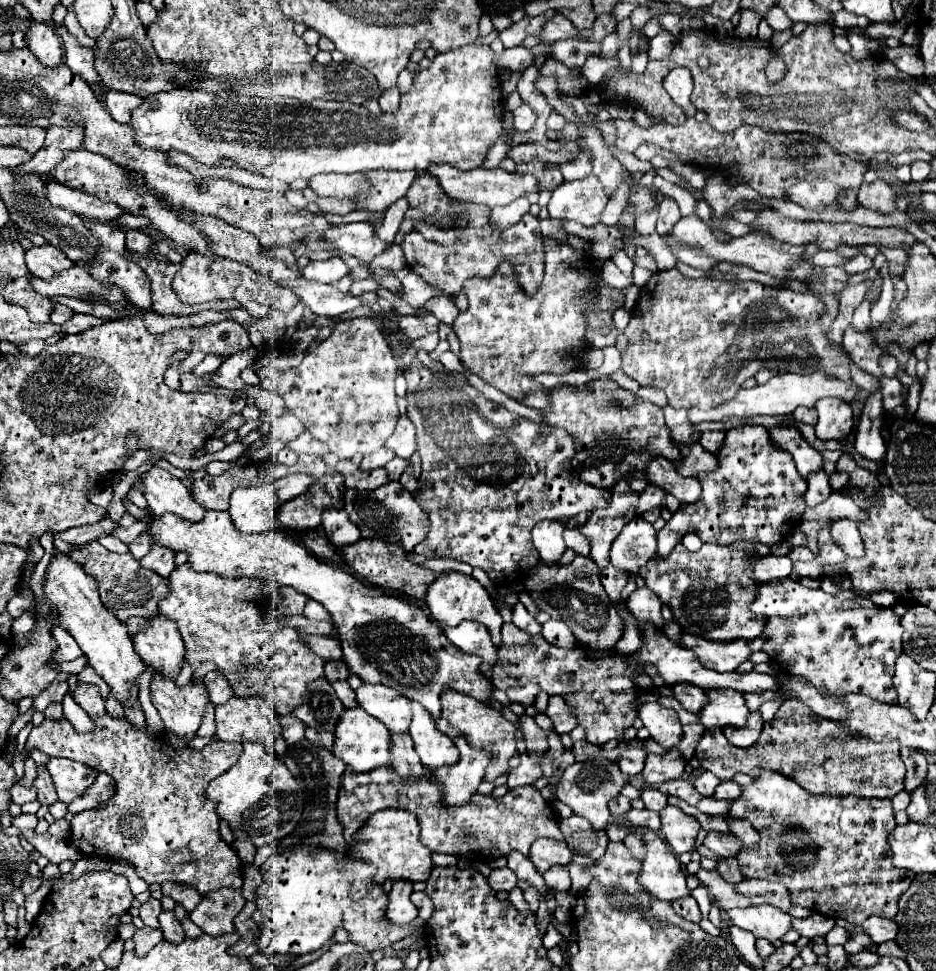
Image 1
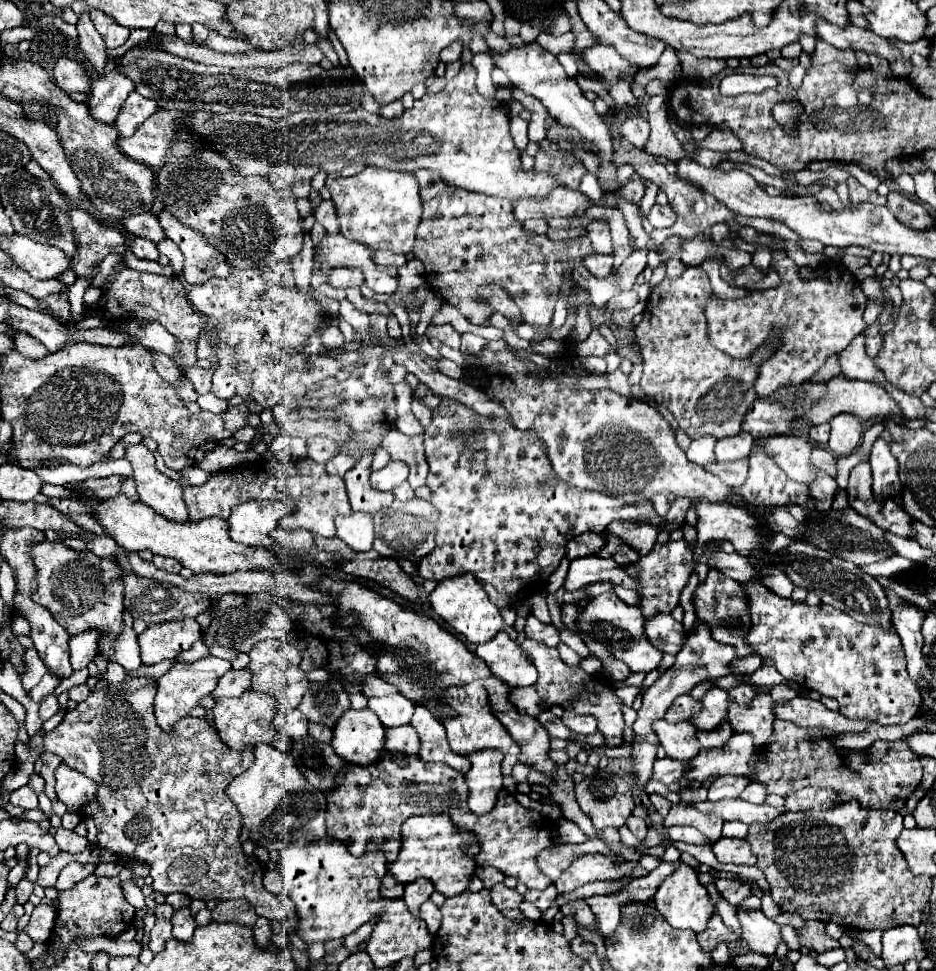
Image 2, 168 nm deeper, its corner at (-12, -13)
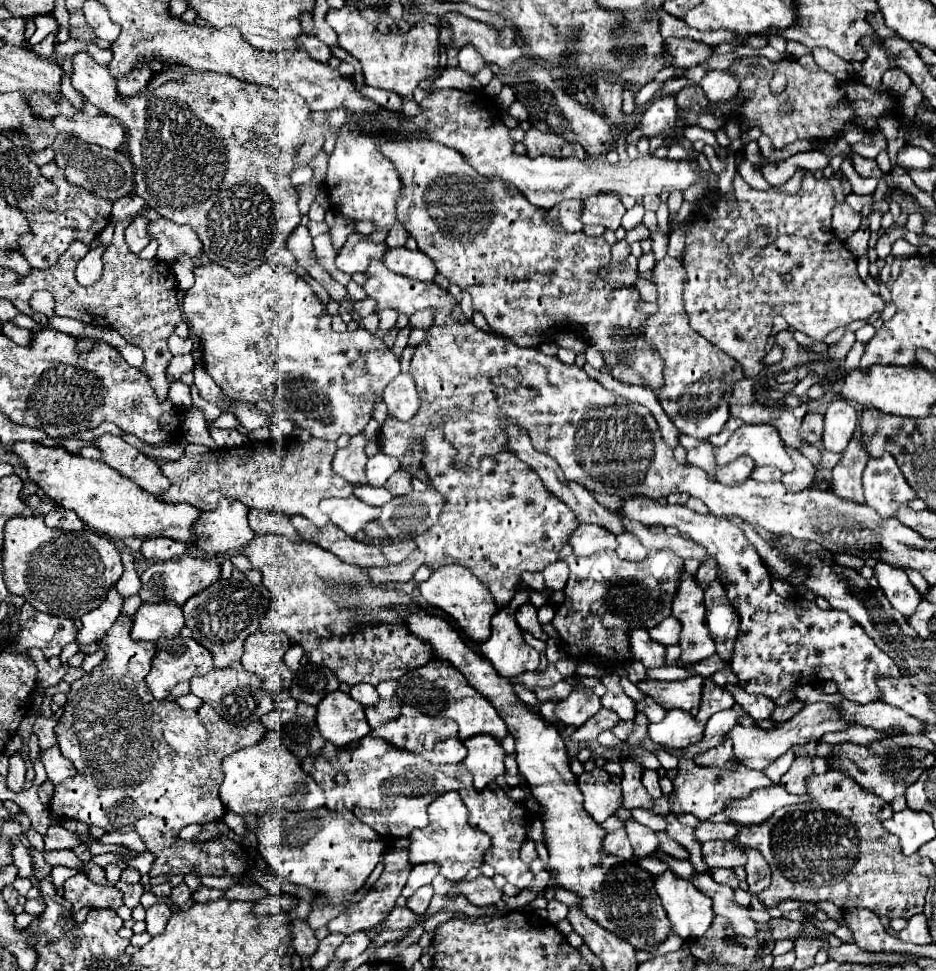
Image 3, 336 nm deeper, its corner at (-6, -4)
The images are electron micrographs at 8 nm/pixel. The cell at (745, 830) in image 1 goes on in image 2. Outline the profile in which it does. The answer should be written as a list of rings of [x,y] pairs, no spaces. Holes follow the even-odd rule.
[[[725,823],[723,825],[723,835],[725,837],[747,837],[747,831],[749,831],[749,827],[747,825],[743,825],[743,823]]]

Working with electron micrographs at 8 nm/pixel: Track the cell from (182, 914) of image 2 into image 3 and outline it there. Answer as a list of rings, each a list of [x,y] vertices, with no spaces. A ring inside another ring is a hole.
[[[185,882],[177,884],[171,892],[171,900],[179,906],[179,908],[189,908],[191,906],[191,890],[187,888]]]

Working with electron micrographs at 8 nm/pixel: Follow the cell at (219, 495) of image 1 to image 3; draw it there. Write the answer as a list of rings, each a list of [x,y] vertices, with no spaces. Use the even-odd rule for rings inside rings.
[[[285,438],[285,440],[267,440],[267,442],[249,442],[237,448],[219,448],[201,456],[181,456],[177,462],[163,462],[161,472],[169,478],[171,486],[161,494],[161,500],[165,502],[187,502],[199,510],[213,510],[221,498],[235,498],[243,502],[245,506],[269,510],[269,512],[283,512],[283,514],[301,514],[307,520],[311,520],[315,526],[325,526],[329,518],[319,510],[319,502],[323,498],[347,498],[353,494],[353,486],[345,482],[343,478],[337,478],[337,474],[331,468],[331,460],[337,452],[335,442],[311,438],[309,442],[301,442],[297,438]]]

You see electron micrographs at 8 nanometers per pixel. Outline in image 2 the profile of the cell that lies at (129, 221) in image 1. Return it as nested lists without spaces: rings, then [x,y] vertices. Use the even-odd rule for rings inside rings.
[[[163,239],[163,241],[157,243],[157,249],[159,249],[159,253],[163,253],[163,255],[167,255],[171,259],[173,273],[175,275],[181,273],[181,269],[183,269],[183,253],[179,251],[179,247],[171,239]]]

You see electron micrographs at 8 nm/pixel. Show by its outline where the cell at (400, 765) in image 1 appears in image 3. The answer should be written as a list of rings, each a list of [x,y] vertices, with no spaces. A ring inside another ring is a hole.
[[[381,698],[377,704],[365,706],[365,716],[369,718],[369,726],[377,728],[377,726],[397,718],[399,710],[401,710],[401,700],[397,700],[397,698]]]

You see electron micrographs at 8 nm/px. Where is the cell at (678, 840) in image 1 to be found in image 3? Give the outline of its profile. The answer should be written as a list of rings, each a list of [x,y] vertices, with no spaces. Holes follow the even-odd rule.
[[[679,760],[677,768],[677,780],[675,780],[675,800],[671,802],[671,810],[675,814],[693,814],[699,820],[709,820],[713,814],[719,814],[727,808],[727,802],[735,796],[749,796],[757,788],[771,786],[773,782],[759,770],[751,770],[747,766],[739,766],[735,772],[719,770],[719,768],[703,768],[697,766],[693,760]]]

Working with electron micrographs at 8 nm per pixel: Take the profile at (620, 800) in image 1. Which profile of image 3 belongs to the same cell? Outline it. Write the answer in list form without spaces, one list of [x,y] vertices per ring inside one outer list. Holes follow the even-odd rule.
[[[629,820],[627,826],[625,826],[627,834],[629,834],[629,840],[633,844],[633,858],[635,860],[641,860],[641,858],[649,858],[657,846],[659,846],[659,838],[657,834],[647,828],[647,826],[641,826],[637,824],[635,820]]]

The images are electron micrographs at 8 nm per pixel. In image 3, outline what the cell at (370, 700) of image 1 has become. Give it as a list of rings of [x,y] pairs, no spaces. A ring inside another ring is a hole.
[[[357,684],[357,686],[351,686],[351,698],[357,700],[359,704],[363,706],[371,706],[373,702],[379,700],[379,694],[375,692],[375,686],[369,686],[369,684]]]

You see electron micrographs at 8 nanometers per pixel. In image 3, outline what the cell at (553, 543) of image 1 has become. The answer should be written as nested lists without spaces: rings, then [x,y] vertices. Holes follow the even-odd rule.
[[[581,524],[569,538],[575,556],[591,556],[599,550],[617,550],[615,534],[597,524]]]

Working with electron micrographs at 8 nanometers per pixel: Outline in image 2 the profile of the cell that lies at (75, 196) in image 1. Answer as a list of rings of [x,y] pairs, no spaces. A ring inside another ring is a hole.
[[[141,213],[141,215],[131,215],[125,219],[115,219],[113,221],[115,227],[123,229],[133,235],[133,237],[143,237],[143,239],[151,239],[153,243],[157,243],[159,239],[165,239],[163,229],[159,227],[159,221],[153,213]]]

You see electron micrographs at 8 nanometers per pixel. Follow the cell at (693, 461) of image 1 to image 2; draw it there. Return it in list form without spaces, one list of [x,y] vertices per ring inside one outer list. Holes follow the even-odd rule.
[[[741,459],[739,463],[707,463],[707,471],[717,475],[729,487],[741,487],[747,479],[747,461]]]

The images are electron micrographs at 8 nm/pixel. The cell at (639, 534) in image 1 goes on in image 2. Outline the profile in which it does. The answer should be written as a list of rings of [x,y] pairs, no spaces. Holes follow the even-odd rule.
[[[589,555],[589,557],[579,557],[571,561],[571,567],[565,579],[565,589],[575,591],[583,585],[597,583],[597,581],[621,585],[625,589],[639,587],[639,579],[627,573],[627,565],[619,565],[613,559],[601,559],[597,555]]]

